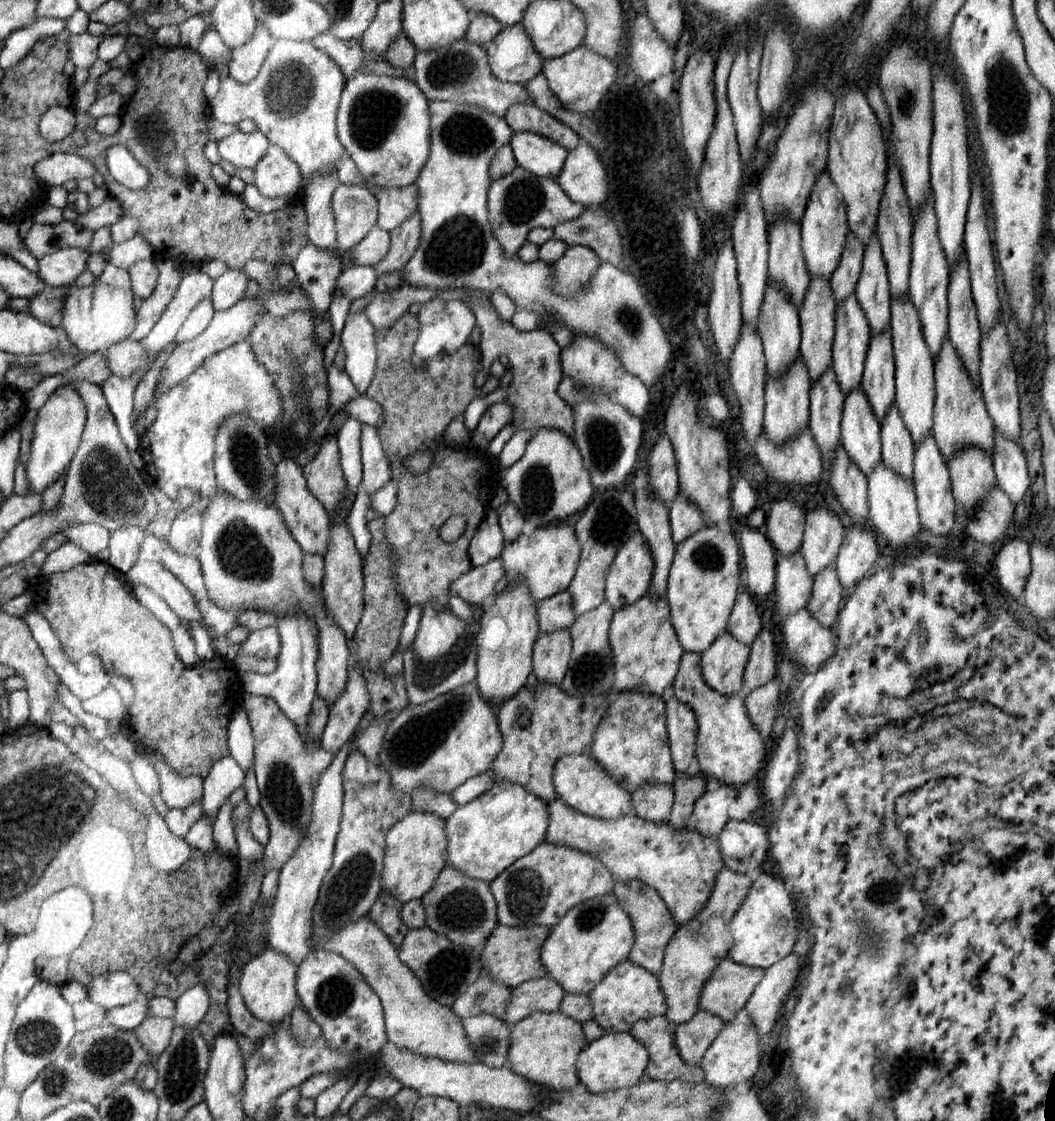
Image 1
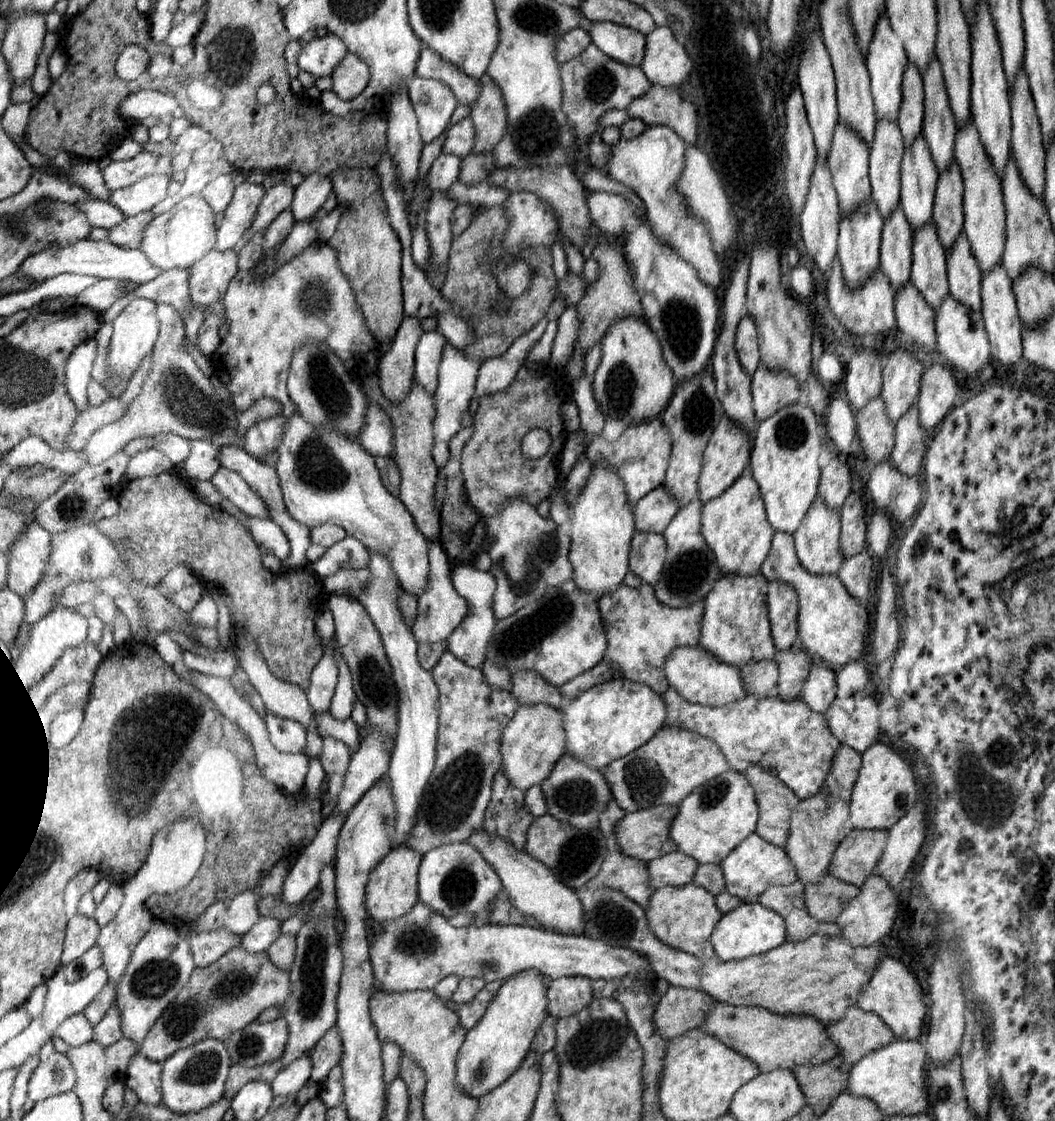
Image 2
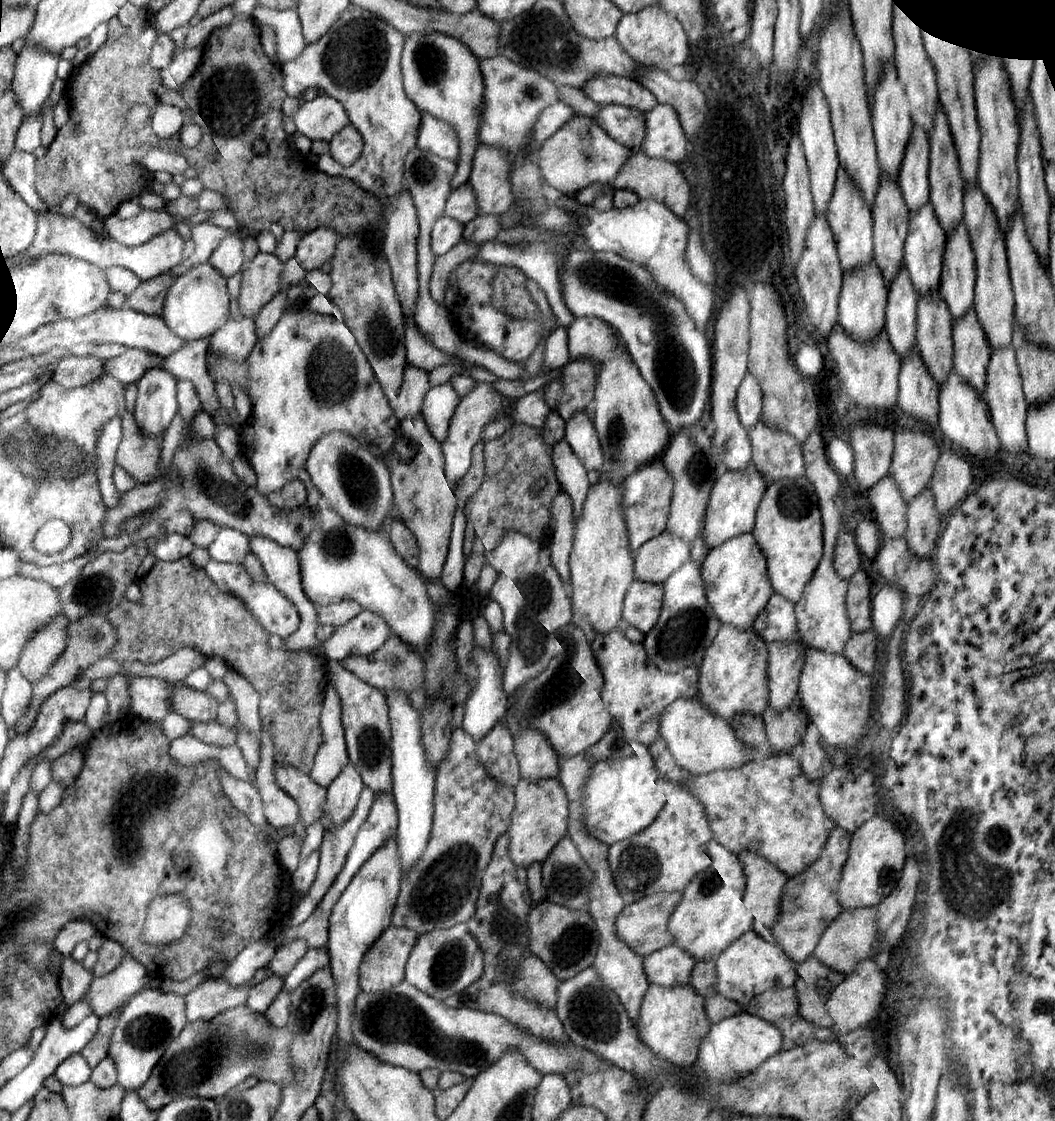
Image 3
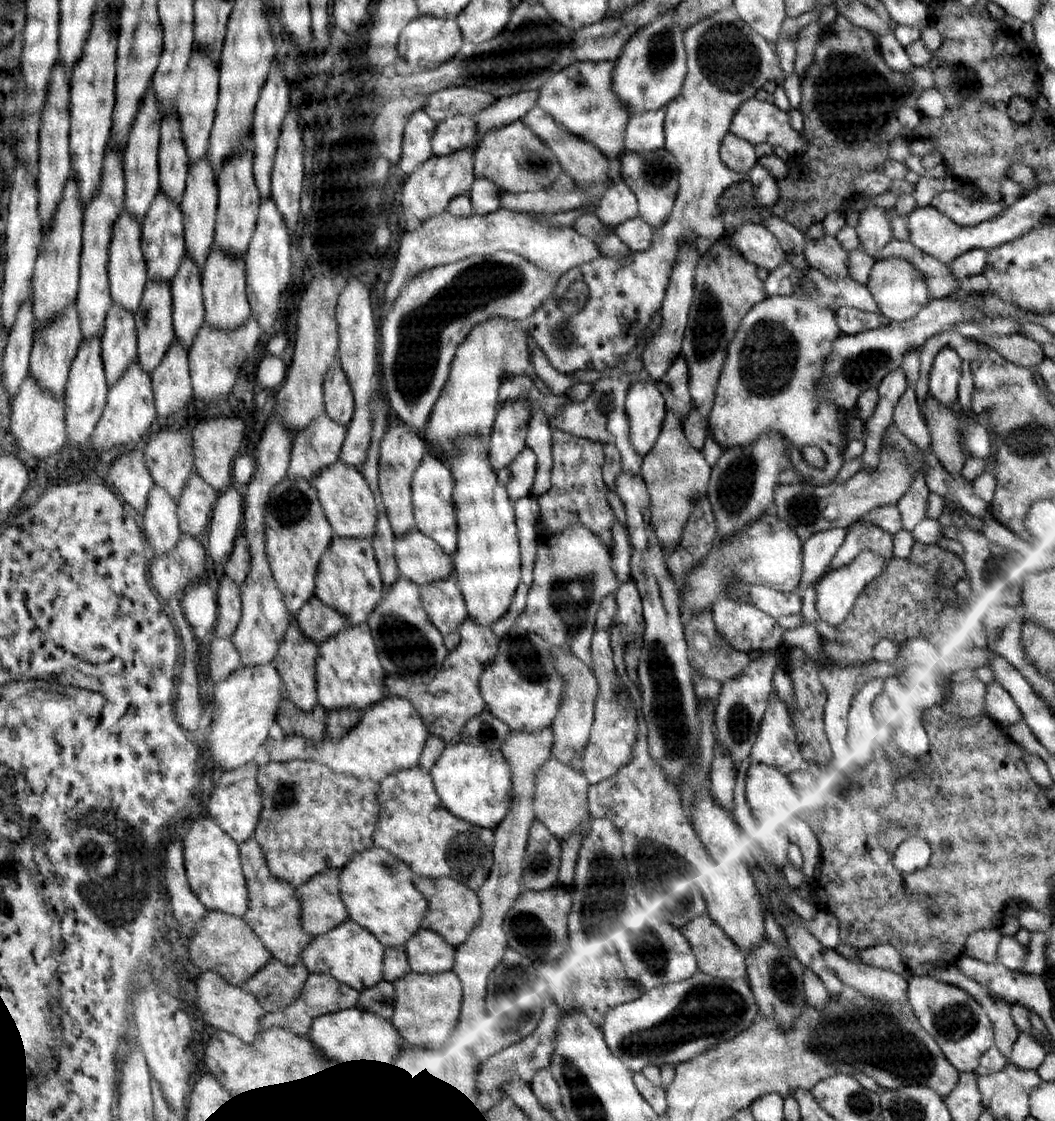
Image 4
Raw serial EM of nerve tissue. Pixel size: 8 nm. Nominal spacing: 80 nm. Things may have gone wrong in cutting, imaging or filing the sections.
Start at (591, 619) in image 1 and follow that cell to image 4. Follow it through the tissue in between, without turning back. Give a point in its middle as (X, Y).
(410, 649)

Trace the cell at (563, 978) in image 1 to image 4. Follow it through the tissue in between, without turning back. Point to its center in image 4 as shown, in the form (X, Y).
(375, 889)

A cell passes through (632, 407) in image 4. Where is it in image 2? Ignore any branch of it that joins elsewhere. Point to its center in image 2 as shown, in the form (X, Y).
(430, 350)

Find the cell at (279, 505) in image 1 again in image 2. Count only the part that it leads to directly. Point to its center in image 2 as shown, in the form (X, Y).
(377, 436)

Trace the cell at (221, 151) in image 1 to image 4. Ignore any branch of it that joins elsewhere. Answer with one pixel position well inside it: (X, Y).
(757, 121)

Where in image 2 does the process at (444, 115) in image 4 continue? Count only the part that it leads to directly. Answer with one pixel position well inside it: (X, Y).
(600, 8)

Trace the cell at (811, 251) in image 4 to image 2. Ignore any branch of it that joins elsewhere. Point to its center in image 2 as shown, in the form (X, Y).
(239, 216)

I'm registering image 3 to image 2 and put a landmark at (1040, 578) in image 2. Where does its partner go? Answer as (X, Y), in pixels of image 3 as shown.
(1043, 670)

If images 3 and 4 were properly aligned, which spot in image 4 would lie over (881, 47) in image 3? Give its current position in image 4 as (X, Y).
(202, 55)

